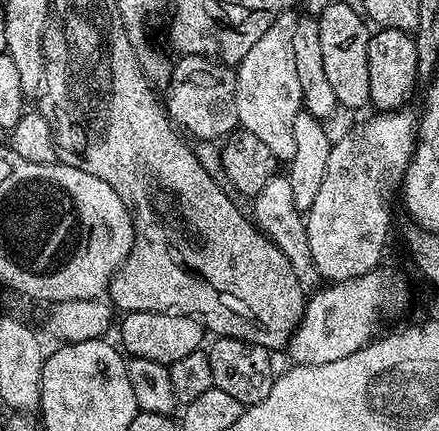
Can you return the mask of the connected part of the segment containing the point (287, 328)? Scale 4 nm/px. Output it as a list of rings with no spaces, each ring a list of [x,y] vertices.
[[[55,59],[53,63],[45,63],[45,80],[39,94],[39,111],[47,119],[47,123],[53,132],[53,142],[57,148],[57,161],[63,165],[79,167],[79,171],[87,171],[87,175],[95,175],[103,179],[123,199],[123,203],[131,210],[133,215],[133,250],[127,255],[127,259],[121,264],[120,269],[113,274],[107,290],[107,297],[114,306],[115,304],[125,313],[138,313],[147,311],[148,313],[184,313],[188,316],[199,318],[202,325],[210,334],[218,338],[235,337],[242,341],[247,341],[251,345],[262,345],[265,349],[276,351],[284,350],[301,324],[301,317],[305,314],[305,303],[307,292],[301,286],[302,278],[293,272],[292,265],[285,257],[283,251],[270,241],[261,232],[248,216],[241,214],[241,209],[217,186],[218,178],[214,174],[206,171],[201,165],[201,160],[197,158],[196,152],[192,148],[188,149],[175,132],[174,126],[167,118],[163,110],[162,102],[157,101],[157,97],[151,91],[148,80],[142,85],[87,85],[83,77],[71,67],[71,61],[67,59]]]

